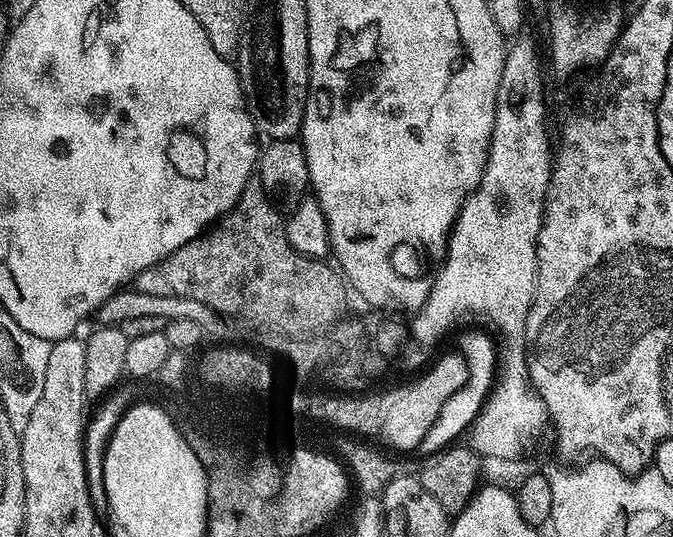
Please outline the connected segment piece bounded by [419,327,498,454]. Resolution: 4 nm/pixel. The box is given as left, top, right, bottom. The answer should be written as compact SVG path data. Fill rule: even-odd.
M468 328L454 344L455 351L459 352L462 358L466 358L466 370L468 377L466 378L466 386L462 386L462 390L458 390L458 394L454 394L454 398L450 398L442 407L441 414L419 447L419 451L424 454L433 452L441 452L443 448L455 445L460 435L467 433L471 429L472 424L476 420L476 416L482 410L482 406L486 402L486 398L492 393L492 385L496 382L496 370L498 367L498 344L495 339L493 341L486 333L485 329Z

